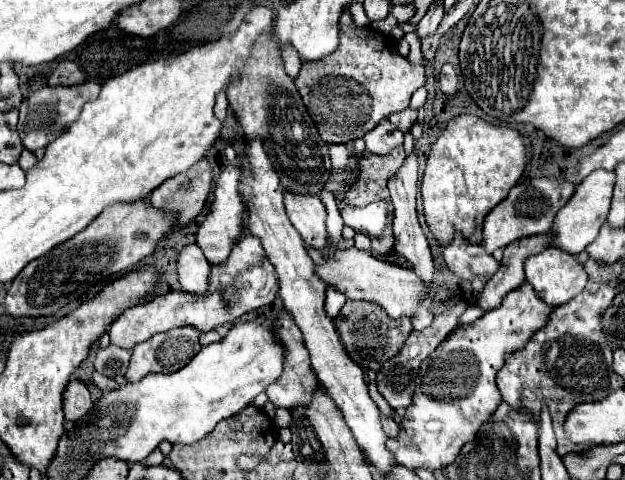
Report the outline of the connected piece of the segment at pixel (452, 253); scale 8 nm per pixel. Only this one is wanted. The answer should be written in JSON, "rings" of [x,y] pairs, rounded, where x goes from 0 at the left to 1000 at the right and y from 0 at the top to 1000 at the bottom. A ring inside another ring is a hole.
{"rings":[[[728,488],[725,504],[709,513],[709,533],[718,563],[747,588],[763,575],[779,588],[798,563],[798,546],[773,513],[747,504],[738,488]]]}

